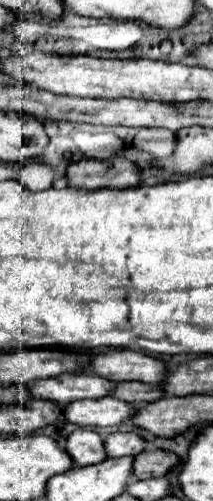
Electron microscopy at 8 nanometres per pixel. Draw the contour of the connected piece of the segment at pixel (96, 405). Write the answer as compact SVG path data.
M117 398L101 400L79 400L61 408L61 414L67 422L77 426L115 426L131 418L137 404L125 404Z

